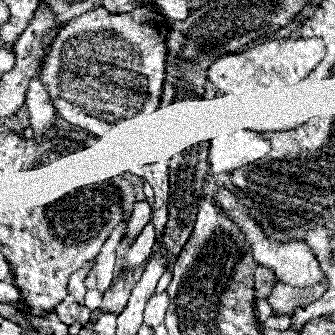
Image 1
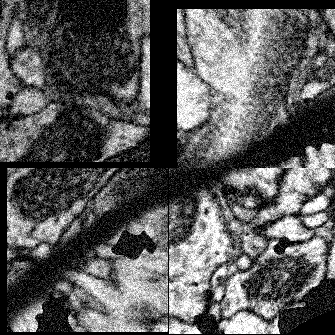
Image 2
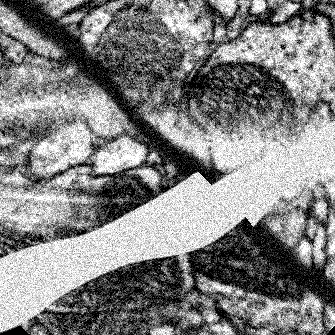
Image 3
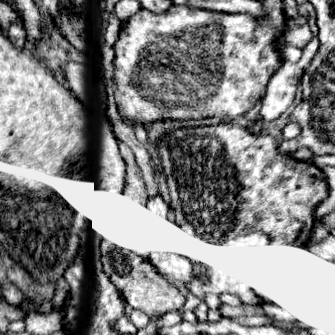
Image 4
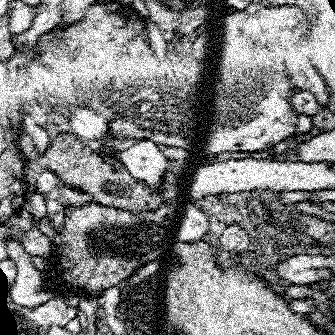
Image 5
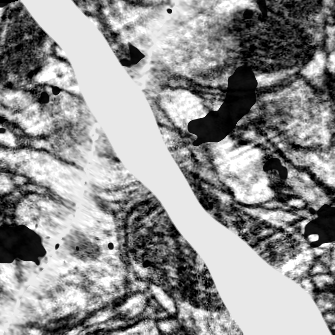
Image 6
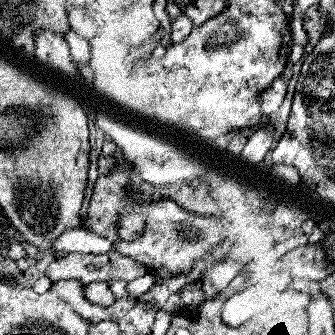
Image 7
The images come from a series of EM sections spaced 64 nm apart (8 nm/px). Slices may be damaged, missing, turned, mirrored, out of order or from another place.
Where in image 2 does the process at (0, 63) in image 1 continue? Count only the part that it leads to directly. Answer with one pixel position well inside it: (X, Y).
(313, 220)

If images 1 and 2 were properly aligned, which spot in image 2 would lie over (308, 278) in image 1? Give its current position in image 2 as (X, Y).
(11, 55)

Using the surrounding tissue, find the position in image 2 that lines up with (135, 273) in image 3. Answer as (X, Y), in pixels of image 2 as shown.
(81, 47)

